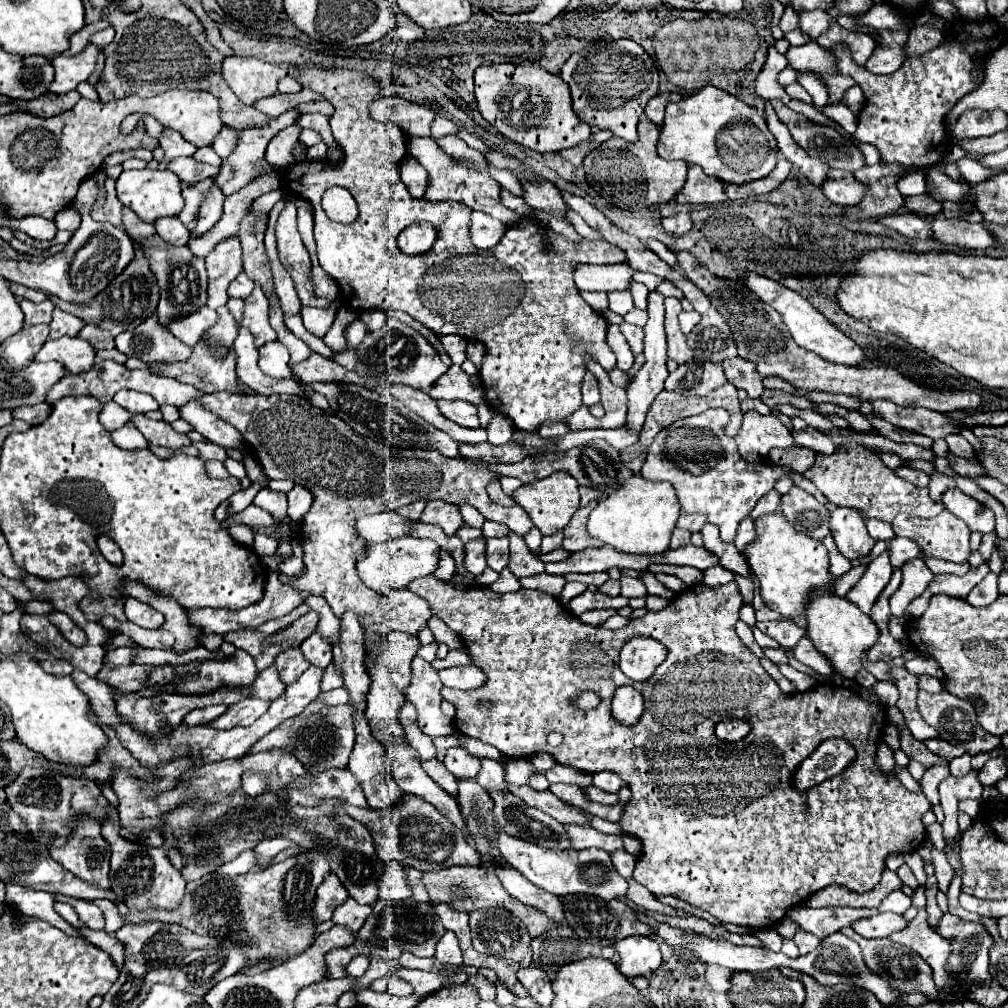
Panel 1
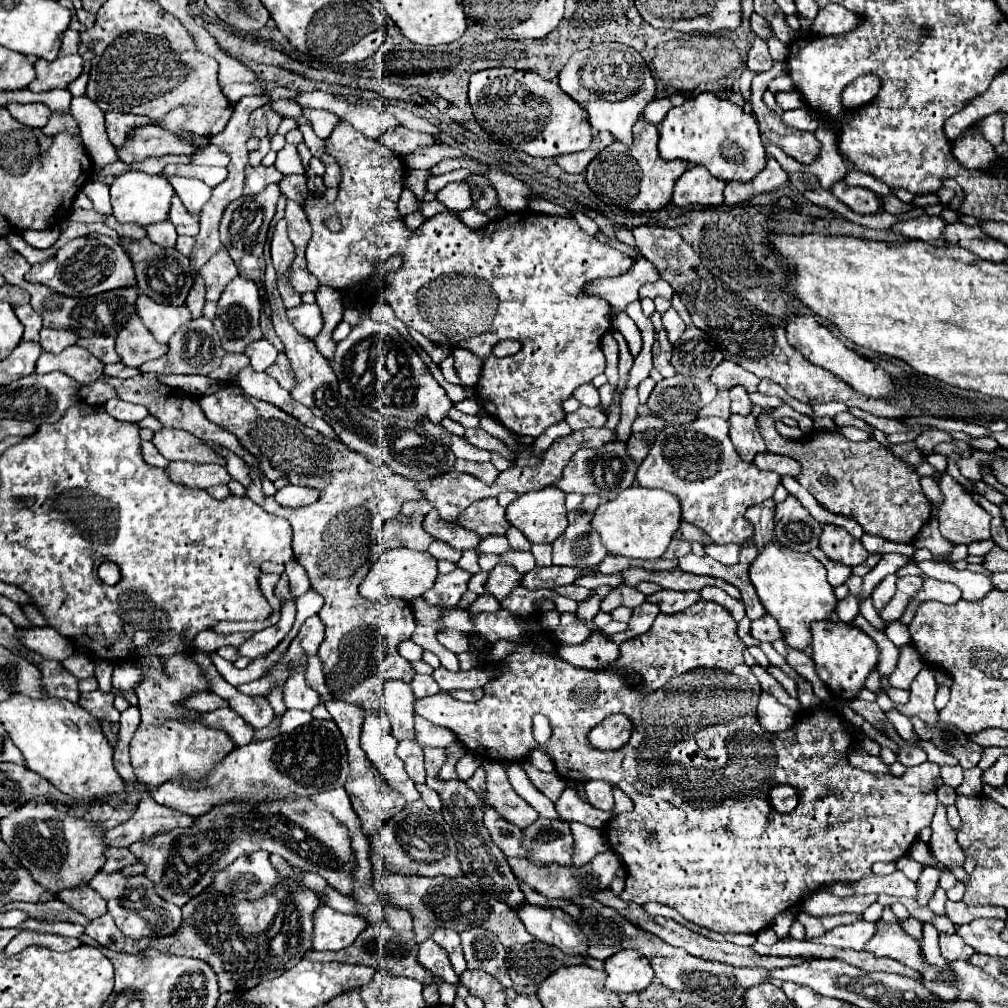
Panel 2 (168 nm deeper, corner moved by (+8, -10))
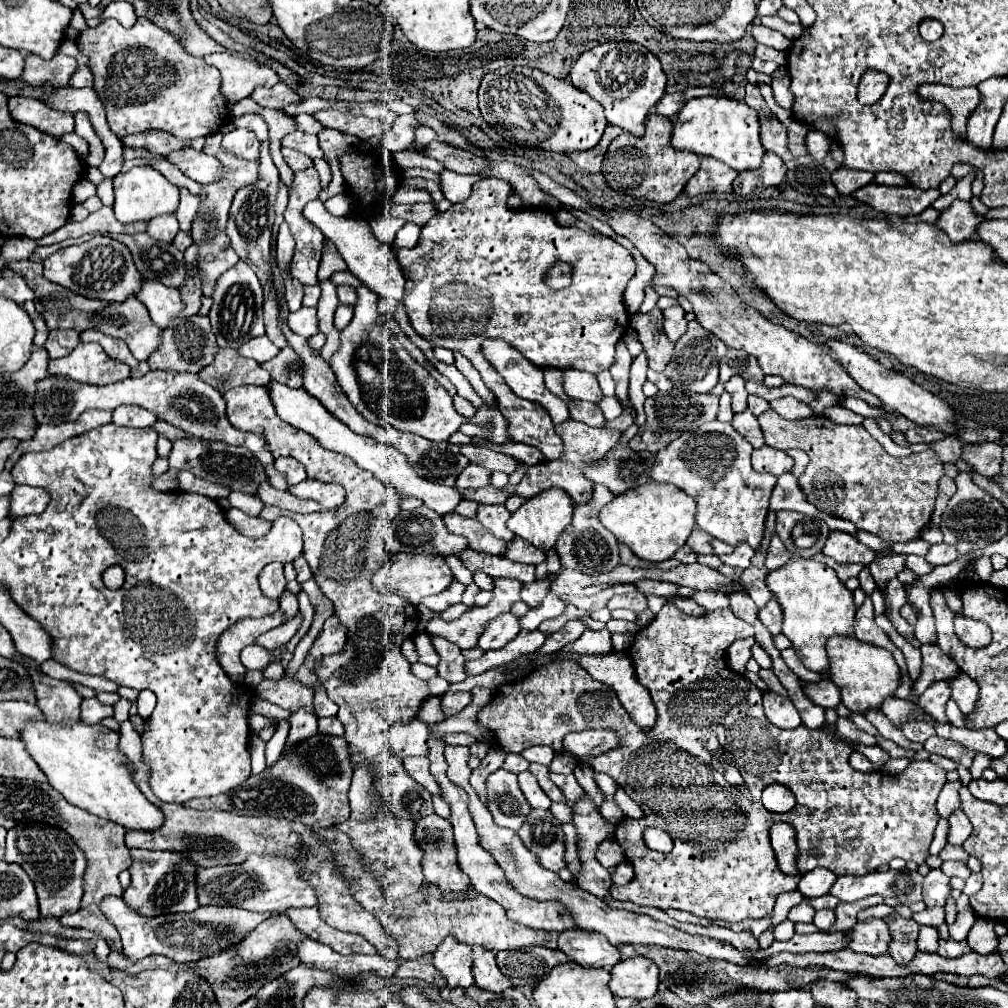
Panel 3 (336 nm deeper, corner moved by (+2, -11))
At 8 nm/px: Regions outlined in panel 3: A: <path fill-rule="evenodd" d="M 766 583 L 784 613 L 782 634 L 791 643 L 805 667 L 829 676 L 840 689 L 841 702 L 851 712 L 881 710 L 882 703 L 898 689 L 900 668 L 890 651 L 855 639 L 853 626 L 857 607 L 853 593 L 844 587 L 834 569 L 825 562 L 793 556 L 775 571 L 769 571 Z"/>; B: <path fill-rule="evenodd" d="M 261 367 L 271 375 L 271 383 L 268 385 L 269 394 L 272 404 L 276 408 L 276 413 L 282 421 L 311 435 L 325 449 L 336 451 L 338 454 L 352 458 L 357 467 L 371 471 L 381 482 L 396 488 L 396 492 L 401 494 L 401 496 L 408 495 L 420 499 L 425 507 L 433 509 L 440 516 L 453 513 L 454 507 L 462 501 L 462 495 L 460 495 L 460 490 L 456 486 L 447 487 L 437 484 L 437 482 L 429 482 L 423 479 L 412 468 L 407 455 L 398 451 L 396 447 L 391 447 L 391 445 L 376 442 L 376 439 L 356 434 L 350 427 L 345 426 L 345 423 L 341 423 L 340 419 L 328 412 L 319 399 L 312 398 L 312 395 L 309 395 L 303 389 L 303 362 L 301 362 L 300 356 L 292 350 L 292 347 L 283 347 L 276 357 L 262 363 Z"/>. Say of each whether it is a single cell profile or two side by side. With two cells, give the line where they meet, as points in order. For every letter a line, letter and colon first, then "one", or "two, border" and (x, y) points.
A: two, border (852, 636), (834, 635), (825, 643), (825, 651), (829, 660), (828, 674)
B: two, border (271, 382), (277, 381), (292, 388), (302, 388)

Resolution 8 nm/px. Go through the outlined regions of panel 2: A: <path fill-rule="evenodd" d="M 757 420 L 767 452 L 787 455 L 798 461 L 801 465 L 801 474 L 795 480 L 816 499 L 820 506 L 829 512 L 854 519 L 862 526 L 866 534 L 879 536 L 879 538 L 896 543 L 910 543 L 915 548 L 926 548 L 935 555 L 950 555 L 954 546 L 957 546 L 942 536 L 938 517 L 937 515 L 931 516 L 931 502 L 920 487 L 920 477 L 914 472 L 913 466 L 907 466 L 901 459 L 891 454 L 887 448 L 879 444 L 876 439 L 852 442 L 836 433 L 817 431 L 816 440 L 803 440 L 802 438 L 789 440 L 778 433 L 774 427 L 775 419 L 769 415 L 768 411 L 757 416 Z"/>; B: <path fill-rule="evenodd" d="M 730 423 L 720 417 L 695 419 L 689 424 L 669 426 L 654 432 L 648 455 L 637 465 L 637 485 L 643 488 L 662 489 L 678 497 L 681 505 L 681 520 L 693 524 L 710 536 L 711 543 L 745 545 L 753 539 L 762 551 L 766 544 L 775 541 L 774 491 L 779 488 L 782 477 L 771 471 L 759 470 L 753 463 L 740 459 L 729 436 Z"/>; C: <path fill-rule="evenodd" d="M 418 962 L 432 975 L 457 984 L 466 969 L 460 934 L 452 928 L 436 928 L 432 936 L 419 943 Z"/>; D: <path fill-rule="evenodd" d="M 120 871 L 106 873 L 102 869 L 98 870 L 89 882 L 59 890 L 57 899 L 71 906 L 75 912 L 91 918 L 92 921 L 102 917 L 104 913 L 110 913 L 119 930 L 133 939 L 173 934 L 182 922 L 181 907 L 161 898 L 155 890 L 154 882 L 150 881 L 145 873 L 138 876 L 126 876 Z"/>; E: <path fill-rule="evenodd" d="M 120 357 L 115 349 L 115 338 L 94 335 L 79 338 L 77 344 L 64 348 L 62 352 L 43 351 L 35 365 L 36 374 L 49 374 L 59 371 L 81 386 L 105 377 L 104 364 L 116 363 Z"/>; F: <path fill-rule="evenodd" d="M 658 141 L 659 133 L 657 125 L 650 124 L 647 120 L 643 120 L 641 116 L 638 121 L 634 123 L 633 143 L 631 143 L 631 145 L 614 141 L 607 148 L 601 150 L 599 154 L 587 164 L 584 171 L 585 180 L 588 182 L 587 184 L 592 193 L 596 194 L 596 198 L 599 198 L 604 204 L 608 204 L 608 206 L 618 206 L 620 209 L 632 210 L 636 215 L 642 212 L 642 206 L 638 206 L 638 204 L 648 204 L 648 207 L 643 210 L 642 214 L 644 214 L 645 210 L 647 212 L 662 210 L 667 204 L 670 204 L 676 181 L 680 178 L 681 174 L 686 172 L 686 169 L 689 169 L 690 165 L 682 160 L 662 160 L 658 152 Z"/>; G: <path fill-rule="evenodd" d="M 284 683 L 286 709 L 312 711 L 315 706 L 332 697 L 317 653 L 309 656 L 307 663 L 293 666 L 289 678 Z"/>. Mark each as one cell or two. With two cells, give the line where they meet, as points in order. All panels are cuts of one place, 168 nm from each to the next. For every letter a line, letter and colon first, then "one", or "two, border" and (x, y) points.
A: two, border (931, 516), (919, 530), (908, 542)
B: two, border (772, 497), (751, 505), (744, 512), (744, 518), (752, 527), (753, 538)
C: two, border (431, 936), (446, 950), (446, 956), (449, 959), (451, 968), (458, 975)
D: two, border (89, 882), (105, 901), (107, 912)
E: two, border (76, 345), (85, 347), (104, 363)
F: one
G: two, border (307, 663), (304, 674), (305, 681), (320, 696), (321, 702)

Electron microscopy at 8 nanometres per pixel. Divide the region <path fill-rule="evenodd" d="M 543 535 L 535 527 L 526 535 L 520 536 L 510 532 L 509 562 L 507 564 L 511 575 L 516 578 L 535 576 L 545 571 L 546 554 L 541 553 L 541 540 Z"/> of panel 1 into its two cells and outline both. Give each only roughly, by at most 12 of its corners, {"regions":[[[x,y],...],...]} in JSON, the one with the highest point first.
{"regions":[[[535,527],[523,536],[528,548],[546,563],[541,553],[543,535]],[[510,532],[509,562],[516,578],[545,571],[524,537]]]}

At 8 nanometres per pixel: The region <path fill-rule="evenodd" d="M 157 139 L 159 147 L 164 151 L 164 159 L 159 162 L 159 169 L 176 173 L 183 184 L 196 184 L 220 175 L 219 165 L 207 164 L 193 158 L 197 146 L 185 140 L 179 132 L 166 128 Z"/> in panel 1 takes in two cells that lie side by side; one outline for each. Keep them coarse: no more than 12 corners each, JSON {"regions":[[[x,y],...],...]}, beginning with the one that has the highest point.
{"regions":[[[164,129],[158,139],[164,151],[159,169],[175,158],[193,157],[197,146],[179,132]],[[178,157],[167,169],[185,184],[220,175],[219,165]]]}

